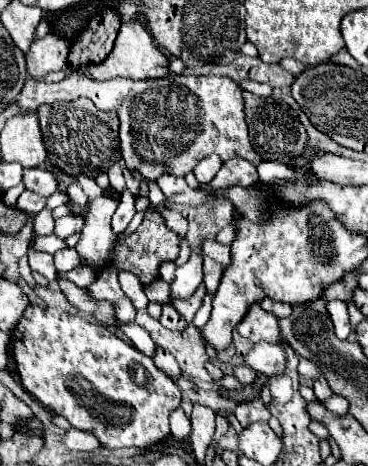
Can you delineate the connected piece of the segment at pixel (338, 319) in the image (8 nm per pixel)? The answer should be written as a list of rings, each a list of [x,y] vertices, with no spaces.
[[[331,300],[327,302],[327,312],[329,312],[329,318],[333,322],[333,328],[335,328],[335,334],[337,338],[349,338],[351,334],[351,328],[349,328],[349,314],[347,314],[347,304],[341,302],[341,300]]]

